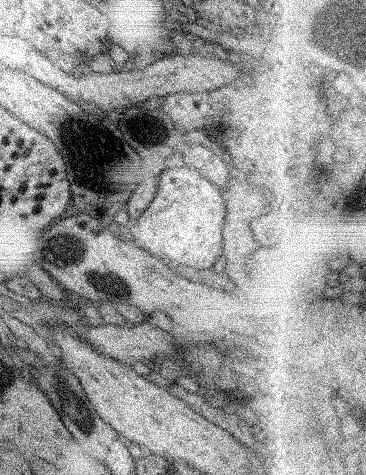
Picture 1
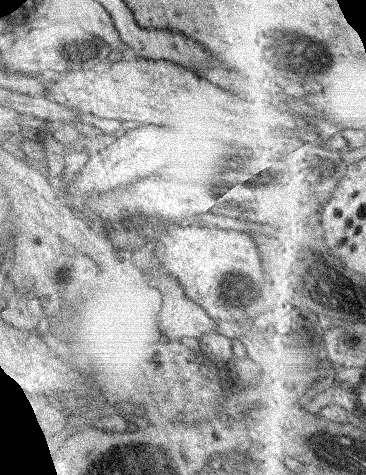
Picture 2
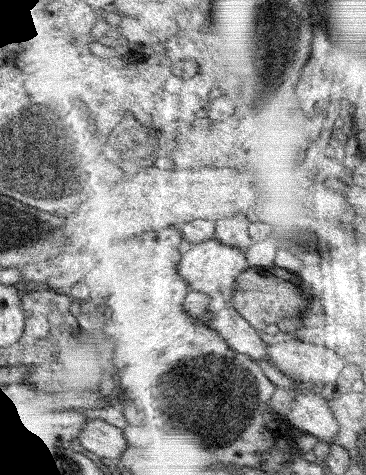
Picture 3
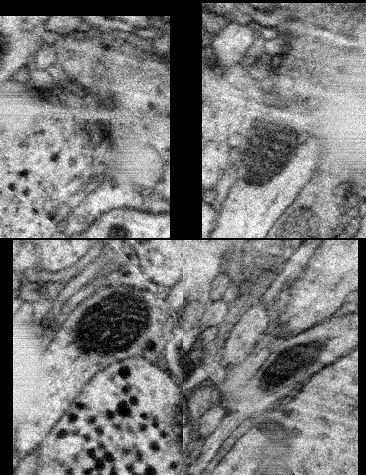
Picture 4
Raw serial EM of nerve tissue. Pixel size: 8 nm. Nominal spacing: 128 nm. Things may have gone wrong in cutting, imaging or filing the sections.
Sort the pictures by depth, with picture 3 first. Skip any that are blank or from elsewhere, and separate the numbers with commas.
3, 4, 1, 2

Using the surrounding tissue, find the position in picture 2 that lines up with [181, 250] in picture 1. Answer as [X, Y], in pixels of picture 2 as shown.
[199, 236]

